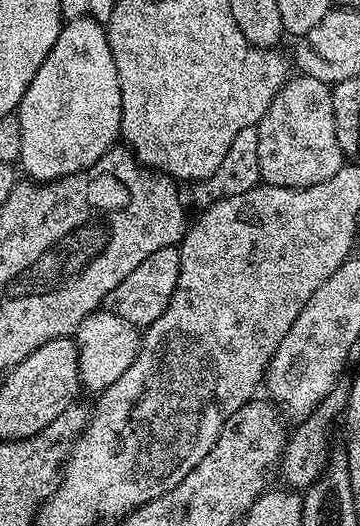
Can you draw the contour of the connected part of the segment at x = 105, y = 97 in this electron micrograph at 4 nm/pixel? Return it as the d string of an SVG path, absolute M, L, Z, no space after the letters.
M71 18L63 25L60 36L56 36L56 44L52 44L52 52L48 52L46 62L40 64L36 76L32 76L32 84L24 92L17 108L17 116L20 120L20 170L31 182L54 182L57 178L63 178L69 174L78 174L87 170L100 156L104 156L119 141L122 132L122 101L120 100L120 80L116 76L116 60L112 60L112 48L106 39L106 27L94 18Z

